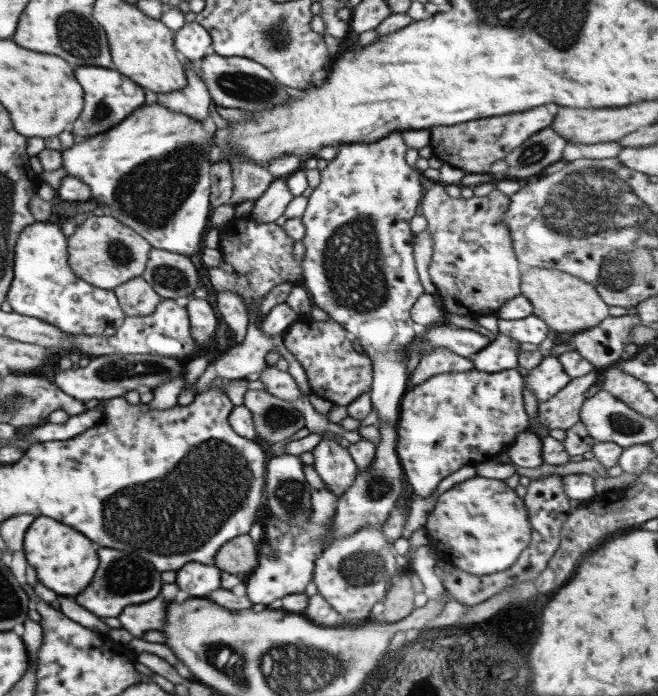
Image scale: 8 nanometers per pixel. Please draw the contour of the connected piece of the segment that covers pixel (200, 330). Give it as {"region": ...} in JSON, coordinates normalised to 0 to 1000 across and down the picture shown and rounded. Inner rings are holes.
{"region":[[[290,428],[284,438],[284,450],[290,466],[292,486],[301,493],[318,491],[325,483],[331,457],[325,443],[313,432],[313,430]]]}

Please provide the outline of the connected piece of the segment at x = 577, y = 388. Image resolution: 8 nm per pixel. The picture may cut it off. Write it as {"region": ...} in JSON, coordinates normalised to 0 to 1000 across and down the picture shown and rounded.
{"region":[[[906,529],[897,537],[889,537],[878,543],[868,545],[868,547],[851,563],[847,563],[837,573],[830,573],[830,578],[822,578],[816,586],[816,606],[831,614],[831,618],[842,618],[842,615],[851,615],[851,618],[862,619],[866,614],[871,614],[880,603],[880,592],[883,583],[888,580],[888,565],[900,553],[909,553],[912,547],[912,532],[915,529]]]}

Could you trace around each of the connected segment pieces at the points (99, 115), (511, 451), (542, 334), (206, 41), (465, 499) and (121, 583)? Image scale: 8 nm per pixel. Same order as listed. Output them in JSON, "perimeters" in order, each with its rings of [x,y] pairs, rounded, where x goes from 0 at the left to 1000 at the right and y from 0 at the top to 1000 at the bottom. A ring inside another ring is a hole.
{"perimeters":[[[[125,95],[116,101],[116,115],[128,126],[128,158],[125,158],[125,167],[109,178],[108,187],[116,200],[128,201],[173,184],[195,164],[201,164],[207,155],[213,155],[219,149],[219,129],[207,118],[201,118],[198,112],[182,106],[175,98]]],[[[802,618],[784,626],[778,641],[771,645],[777,667],[793,672],[818,672],[824,670],[822,629]]],[[[809,450],[790,460],[757,458],[758,477],[771,484],[783,486],[792,494],[821,494],[830,489],[834,468],[819,455]]],[[[298,32],[266,46],[264,66],[274,82],[299,91],[327,75],[319,49]]],[[[725,682],[673,707],[650,740],[644,757],[652,774],[649,783],[661,793],[666,805],[685,809],[723,828],[739,828],[775,816],[804,783],[809,766],[804,733],[784,705],[775,703],[763,690]]],[[[152,787],[149,799],[152,799],[152,816],[143,833],[125,853],[116,856],[116,865],[140,882],[176,888],[188,876],[188,871],[226,865],[243,851],[249,838],[243,832],[245,822],[237,819],[226,805],[216,802],[201,790]]]]}

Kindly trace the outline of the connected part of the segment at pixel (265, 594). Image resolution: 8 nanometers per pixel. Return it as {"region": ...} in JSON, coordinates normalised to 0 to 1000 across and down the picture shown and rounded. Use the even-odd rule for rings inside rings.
{"region":[[[464,668],[464,687],[473,700],[474,728],[471,733],[470,760],[427,749],[410,739],[398,753],[401,770],[398,780],[406,782],[415,790],[415,800],[394,800],[392,813],[386,822],[377,825],[371,835],[375,842],[374,856],[384,869],[398,868],[407,874],[418,862],[432,859],[439,853],[459,853],[465,842],[476,833],[476,815],[483,800],[491,795],[502,772],[502,759],[511,736],[512,716],[495,701],[495,695],[483,687],[476,668]]]}

